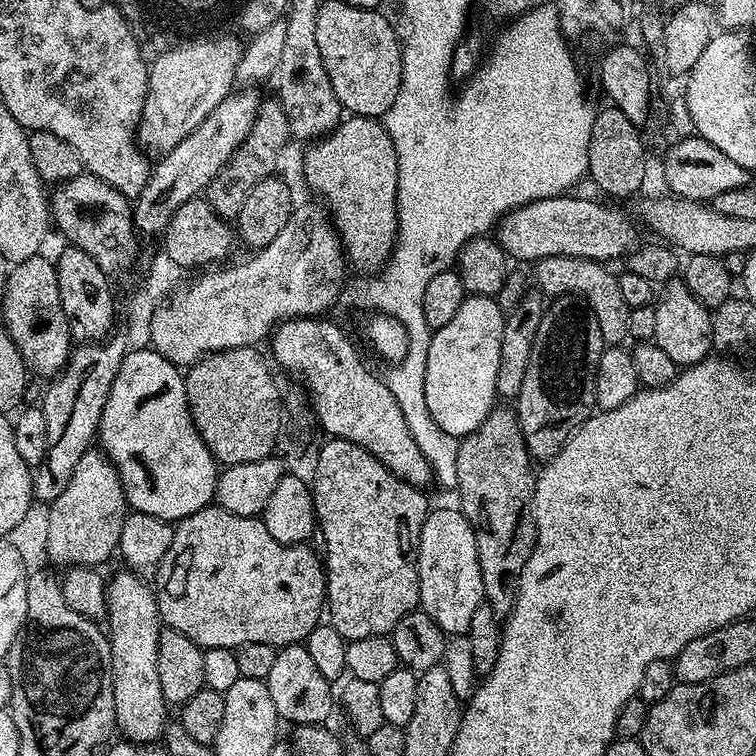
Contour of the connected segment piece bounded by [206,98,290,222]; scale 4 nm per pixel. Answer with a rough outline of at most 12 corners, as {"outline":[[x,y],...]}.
{"outline":[[265,99],[250,134],[206,189],[235,221],[250,190],[277,171],[290,140],[279,99]]}

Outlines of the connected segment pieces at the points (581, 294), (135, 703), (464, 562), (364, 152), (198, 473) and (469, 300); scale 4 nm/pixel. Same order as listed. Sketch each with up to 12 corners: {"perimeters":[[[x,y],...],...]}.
{"perimeters":[[[599,260],[535,261],[545,297],[574,296],[598,318],[605,345],[629,339],[617,273]],[[131,570],[107,581],[106,635],[119,735],[156,744],[160,611]],[[433,507],[415,557],[419,607],[449,637],[485,603],[475,532]],[[379,119],[307,145],[306,182],[349,265],[396,244],[398,158]],[[125,351],[98,444],[133,512],[185,520],[218,461],[184,376]],[[468,294],[433,331],[426,406],[468,436],[497,403],[505,309]]]}

